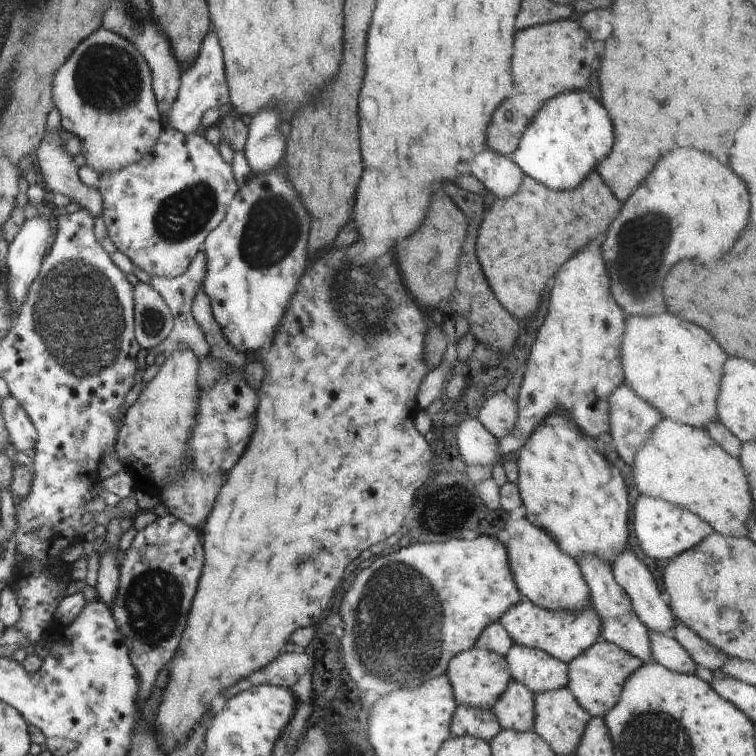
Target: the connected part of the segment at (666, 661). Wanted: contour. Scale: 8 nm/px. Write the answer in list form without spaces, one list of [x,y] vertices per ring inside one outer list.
[[[648,631],[650,636],[650,648],[654,662],[664,666],[672,672],[680,674],[693,674],[698,667],[696,662],[672,634],[660,634],[660,632]]]

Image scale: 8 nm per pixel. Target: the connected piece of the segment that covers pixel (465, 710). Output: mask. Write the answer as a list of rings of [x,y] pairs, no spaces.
[[[457,705],[454,714],[452,714],[450,732],[454,738],[471,736],[489,743],[499,730],[502,728],[492,709]]]

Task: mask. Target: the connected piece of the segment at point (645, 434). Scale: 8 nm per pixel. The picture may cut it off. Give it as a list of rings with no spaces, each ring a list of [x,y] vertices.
[[[626,384],[610,394],[610,435],[617,454],[629,466],[634,462],[634,454],[648,442],[650,432],[662,419],[654,406],[644,402]]]

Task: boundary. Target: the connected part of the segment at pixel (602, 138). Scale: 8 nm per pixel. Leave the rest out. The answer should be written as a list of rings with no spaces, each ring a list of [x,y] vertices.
[[[588,90],[550,98],[522,132],[511,158],[530,178],[552,190],[574,190],[606,158],[614,144],[614,127],[604,106]]]

